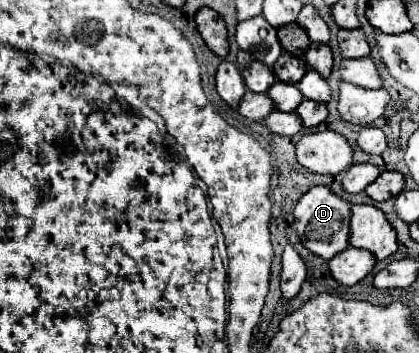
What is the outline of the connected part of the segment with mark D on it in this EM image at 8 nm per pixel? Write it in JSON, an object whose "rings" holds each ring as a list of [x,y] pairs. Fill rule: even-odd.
{"rings":[[[313,186],[295,206],[295,230],[313,254],[331,260],[335,254],[343,252],[349,246],[351,230],[351,202],[337,196],[329,186]]]}

